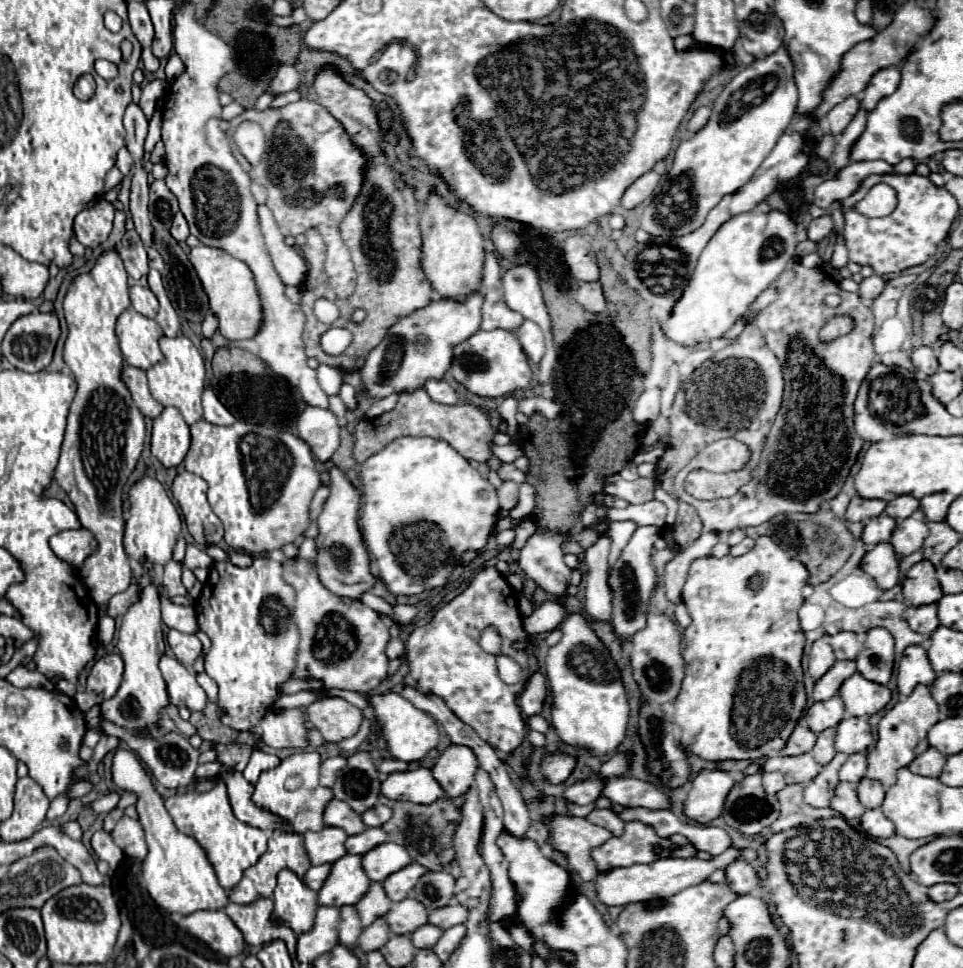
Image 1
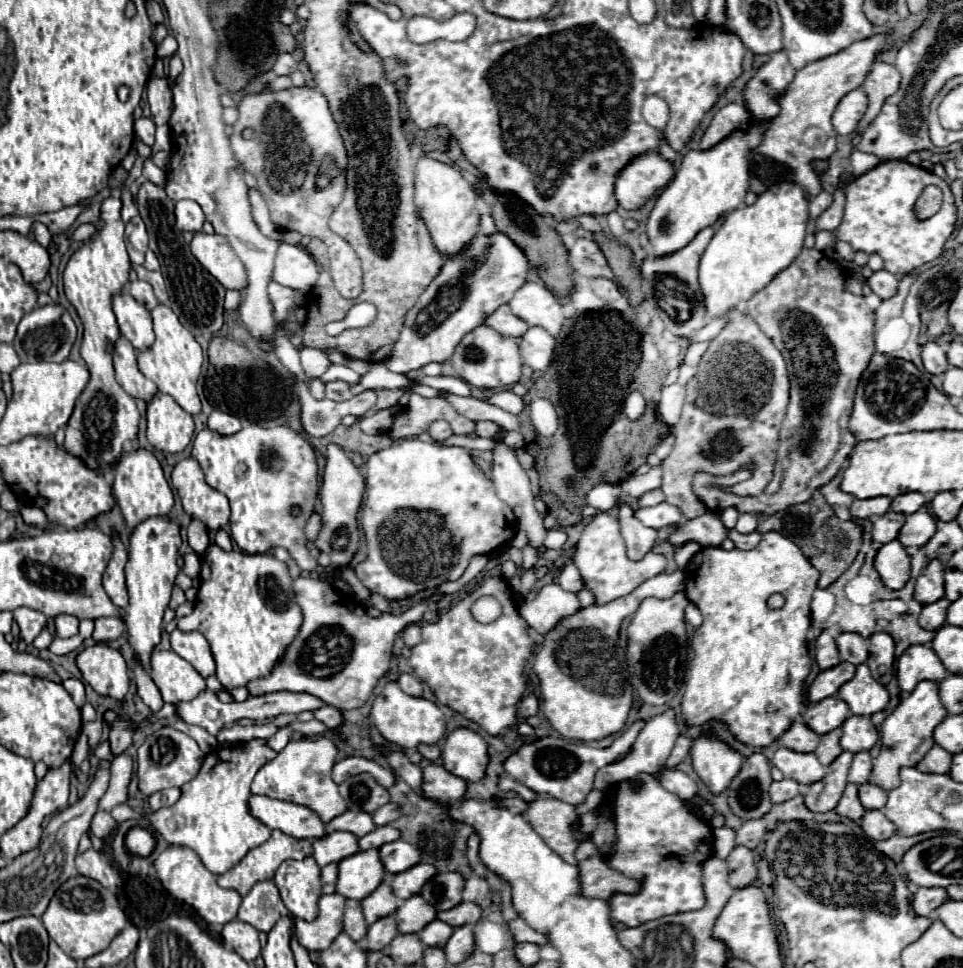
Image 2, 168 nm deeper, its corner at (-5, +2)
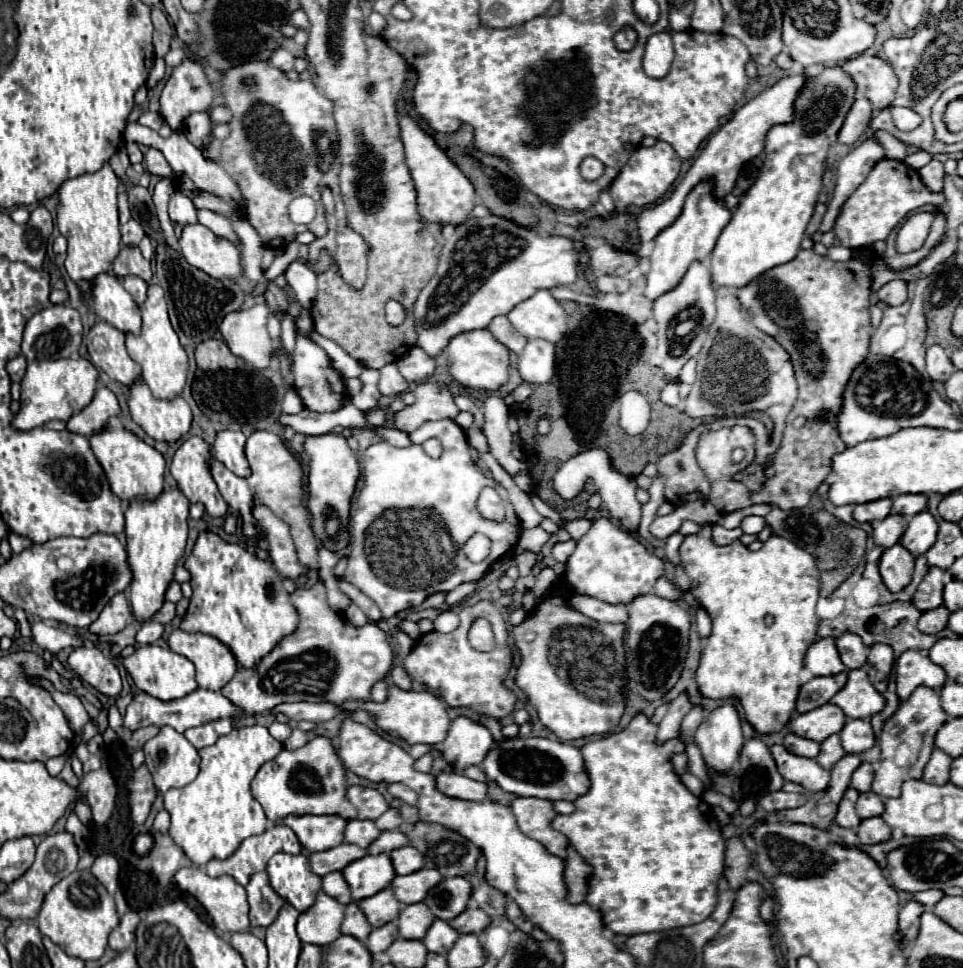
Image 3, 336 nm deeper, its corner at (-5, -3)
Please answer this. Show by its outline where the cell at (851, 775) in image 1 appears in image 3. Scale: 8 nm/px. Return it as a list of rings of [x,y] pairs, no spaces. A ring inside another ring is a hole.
[[[863,762],[851,776],[851,788],[855,788],[857,792],[869,792],[873,774],[875,774],[875,766],[869,762]]]

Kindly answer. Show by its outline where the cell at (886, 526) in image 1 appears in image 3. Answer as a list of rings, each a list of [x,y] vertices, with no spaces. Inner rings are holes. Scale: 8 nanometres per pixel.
[[[889,514],[887,518],[875,522],[873,528],[875,528],[873,542],[889,548],[889,546],[895,546],[903,536],[903,530],[907,528],[907,518],[903,518],[901,514]]]

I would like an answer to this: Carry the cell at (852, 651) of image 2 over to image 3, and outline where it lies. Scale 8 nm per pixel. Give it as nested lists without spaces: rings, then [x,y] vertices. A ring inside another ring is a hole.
[[[845,632],[845,634],[841,634],[839,638],[835,638],[835,644],[837,644],[839,656],[841,656],[843,664],[847,666],[847,670],[861,668],[861,666],[867,664],[869,648],[863,644],[863,640],[861,640],[857,634]]]

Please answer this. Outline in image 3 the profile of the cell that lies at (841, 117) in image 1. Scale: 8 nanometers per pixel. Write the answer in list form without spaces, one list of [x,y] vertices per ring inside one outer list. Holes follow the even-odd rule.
[[[859,98],[855,100],[851,112],[847,114],[845,118],[845,124],[839,132],[839,142],[841,144],[855,144],[867,130],[869,122],[871,122],[871,116],[873,116],[873,108],[871,108],[871,102],[867,102],[867,98]]]

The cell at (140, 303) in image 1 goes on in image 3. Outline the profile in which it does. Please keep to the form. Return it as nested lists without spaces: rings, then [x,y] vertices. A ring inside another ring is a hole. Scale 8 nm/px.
[[[127,276],[123,278],[123,288],[133,296],[133,300],[137,304],[141,304],[145,300],[145,292],[147,292],[147,282],[143,282],[143,278],[135,278],[135,276]]]

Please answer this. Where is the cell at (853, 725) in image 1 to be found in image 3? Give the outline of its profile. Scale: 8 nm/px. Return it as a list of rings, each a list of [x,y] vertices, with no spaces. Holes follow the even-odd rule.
[[[867,718],[847,720],[841,730],[841,744],[849,754],[861,754],[875,744],[873,728]]]

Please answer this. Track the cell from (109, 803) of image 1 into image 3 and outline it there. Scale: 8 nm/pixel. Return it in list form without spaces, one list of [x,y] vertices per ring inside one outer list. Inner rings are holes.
[[[163,726],[159,734],[145,742],[145,764],[153,774],[159,792],[187,786],[199,774],[199,754],[191,742],[173,730]]]

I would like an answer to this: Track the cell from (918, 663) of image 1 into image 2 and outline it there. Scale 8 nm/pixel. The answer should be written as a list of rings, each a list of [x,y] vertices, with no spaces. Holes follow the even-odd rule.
[[[911,645],[897,663],[897,681],[905,693],[911,693],[919,681],[939,683],[945,675],[947,669],[929,645]]]

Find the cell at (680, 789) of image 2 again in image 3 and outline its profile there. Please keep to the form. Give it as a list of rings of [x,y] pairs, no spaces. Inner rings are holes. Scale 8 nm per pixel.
[[[687,772],[687,774],[683,774],[683,776],[681,776],[681,780],[683,780],[683,784],[685,784],[685,786],[695,794],[695,796],[699,796],[699,794],[705,790],[705,788],[703,788],[703,784],[701,784],[701,780],[699,780],[699,778],[695,778],[695,776],[693,776],[693,774],[689,774],[689,772]]]

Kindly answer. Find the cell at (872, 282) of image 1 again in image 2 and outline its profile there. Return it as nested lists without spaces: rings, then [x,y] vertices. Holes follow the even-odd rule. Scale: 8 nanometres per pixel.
[[[877,271],[867,279],[867,283],[875,295],[879,295],[881,299],[889,299],[897,293],[899,279],[889,271]]]

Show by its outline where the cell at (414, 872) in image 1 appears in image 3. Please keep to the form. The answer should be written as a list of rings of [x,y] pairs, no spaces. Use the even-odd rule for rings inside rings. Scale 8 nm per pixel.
[[[417,870],[407,876],[395,876],[395,880],[389,884],[389,888],[395,892],[395,898],[401,904],[411,904],[411,902],[421,902],[431,886],[441,882],[443,876],[437,870]]]

